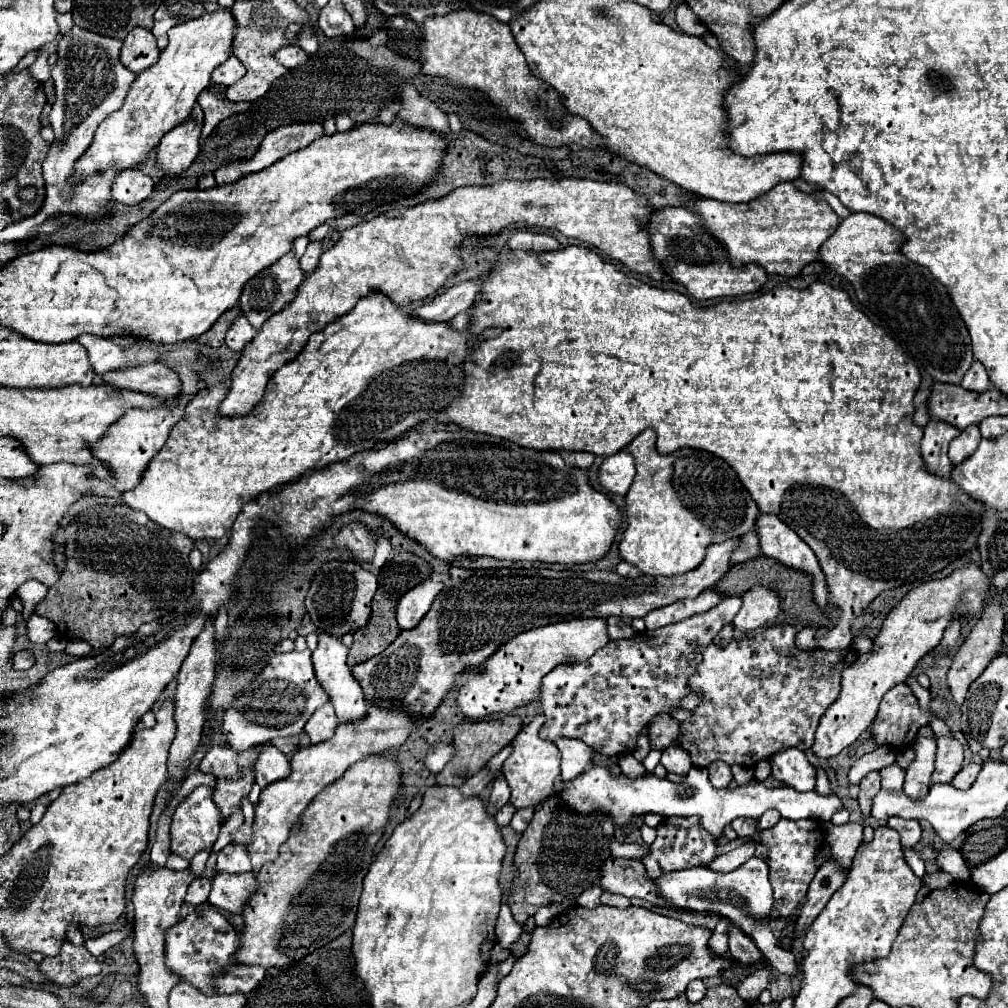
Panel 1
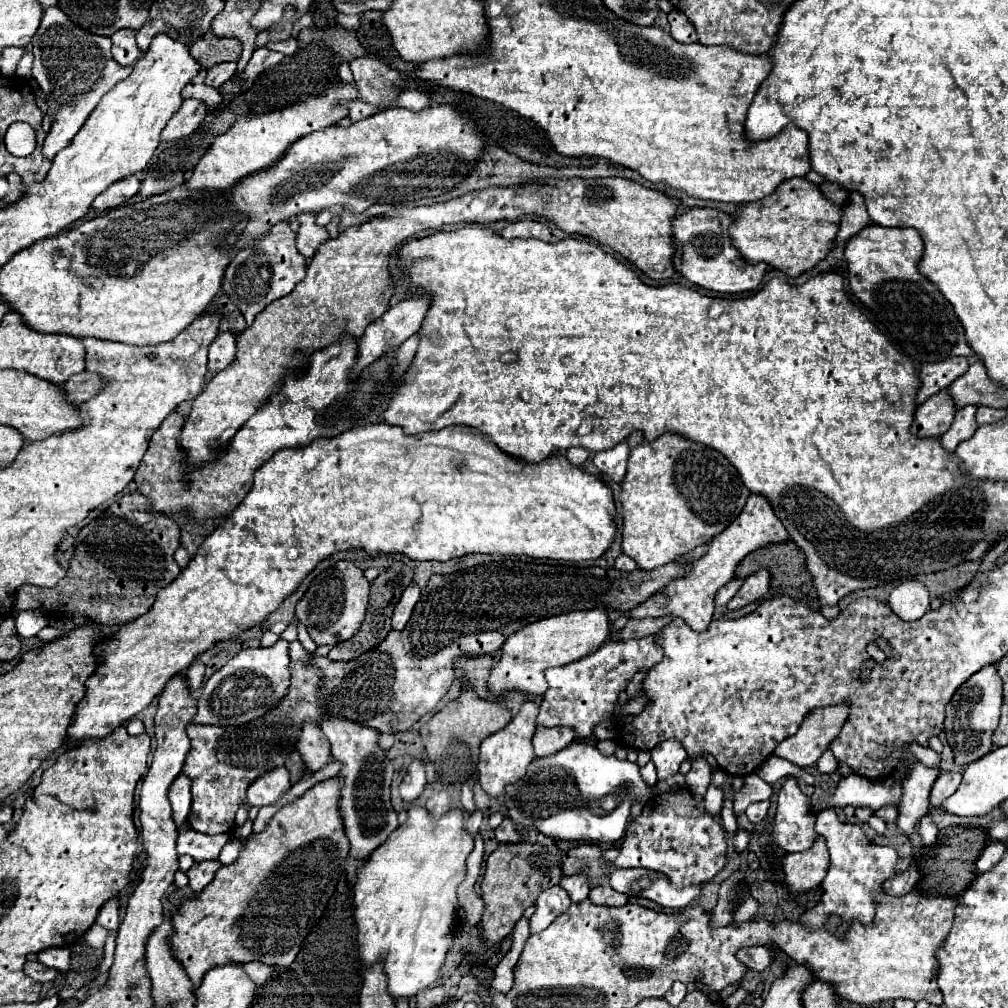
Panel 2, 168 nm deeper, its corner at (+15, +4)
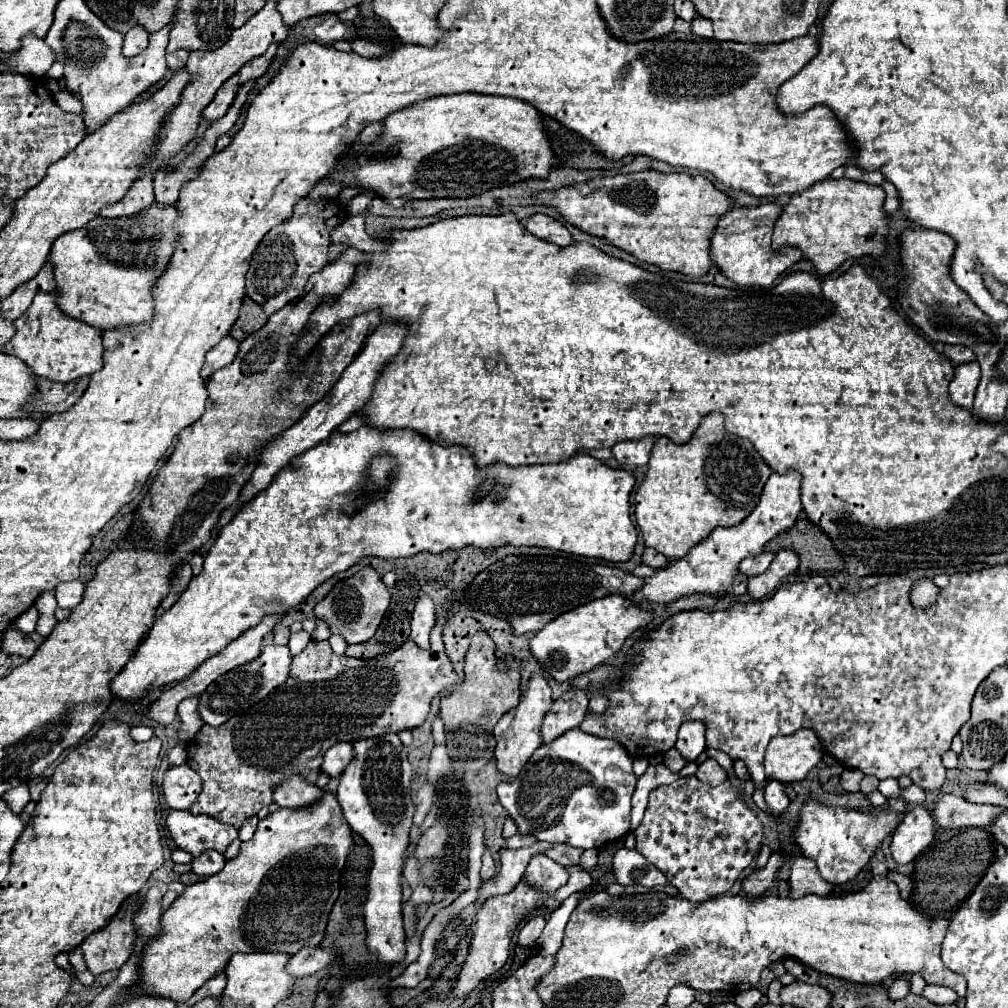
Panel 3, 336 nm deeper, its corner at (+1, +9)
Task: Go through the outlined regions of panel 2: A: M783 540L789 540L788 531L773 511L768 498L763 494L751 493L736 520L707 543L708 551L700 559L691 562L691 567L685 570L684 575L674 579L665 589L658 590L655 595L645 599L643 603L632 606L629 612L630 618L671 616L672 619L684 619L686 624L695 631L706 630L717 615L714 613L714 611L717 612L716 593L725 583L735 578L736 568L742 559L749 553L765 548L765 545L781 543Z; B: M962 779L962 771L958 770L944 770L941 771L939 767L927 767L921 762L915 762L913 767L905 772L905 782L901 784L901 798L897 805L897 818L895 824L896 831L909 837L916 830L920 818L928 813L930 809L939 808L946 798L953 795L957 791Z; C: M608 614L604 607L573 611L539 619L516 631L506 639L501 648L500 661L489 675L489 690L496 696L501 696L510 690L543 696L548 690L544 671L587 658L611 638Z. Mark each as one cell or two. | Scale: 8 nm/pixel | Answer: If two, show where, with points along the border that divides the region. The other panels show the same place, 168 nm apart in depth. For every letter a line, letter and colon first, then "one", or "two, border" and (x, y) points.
A: one
B: two, border (940, 770), (930, 789), (928, 798), (930, 808)
C: one

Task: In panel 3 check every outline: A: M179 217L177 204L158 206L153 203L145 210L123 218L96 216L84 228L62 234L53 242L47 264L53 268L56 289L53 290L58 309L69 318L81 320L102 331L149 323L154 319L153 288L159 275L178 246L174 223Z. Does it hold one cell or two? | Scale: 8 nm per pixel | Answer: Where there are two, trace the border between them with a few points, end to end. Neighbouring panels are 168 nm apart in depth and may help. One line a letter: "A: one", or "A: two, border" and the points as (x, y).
A: one

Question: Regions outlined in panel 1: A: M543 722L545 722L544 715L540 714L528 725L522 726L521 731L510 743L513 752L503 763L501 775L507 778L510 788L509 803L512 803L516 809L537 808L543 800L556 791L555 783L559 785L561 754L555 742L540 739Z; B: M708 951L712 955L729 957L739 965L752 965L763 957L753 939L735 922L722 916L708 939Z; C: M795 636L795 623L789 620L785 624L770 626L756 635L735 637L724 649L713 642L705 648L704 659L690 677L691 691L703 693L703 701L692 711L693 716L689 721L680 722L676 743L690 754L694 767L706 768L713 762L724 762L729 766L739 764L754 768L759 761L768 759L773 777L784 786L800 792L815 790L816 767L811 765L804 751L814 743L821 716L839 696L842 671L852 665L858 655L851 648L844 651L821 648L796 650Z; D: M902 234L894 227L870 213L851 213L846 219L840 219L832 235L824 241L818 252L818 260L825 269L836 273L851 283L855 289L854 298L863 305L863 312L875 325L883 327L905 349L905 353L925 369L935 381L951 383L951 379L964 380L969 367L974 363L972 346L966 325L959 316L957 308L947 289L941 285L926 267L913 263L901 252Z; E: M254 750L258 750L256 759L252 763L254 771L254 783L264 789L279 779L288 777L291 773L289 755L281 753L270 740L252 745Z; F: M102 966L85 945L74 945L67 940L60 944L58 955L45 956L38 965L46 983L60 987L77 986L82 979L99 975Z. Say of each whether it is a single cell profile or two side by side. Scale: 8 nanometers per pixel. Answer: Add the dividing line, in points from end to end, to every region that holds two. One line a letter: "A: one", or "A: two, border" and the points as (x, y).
A: one
B: two, border (720, 919), (724, 919), (727, 923), (728, 956)
C: two, border (803, 752), (794, 746), (786, 746), (767, 758)
D: one
E: one
F: one

